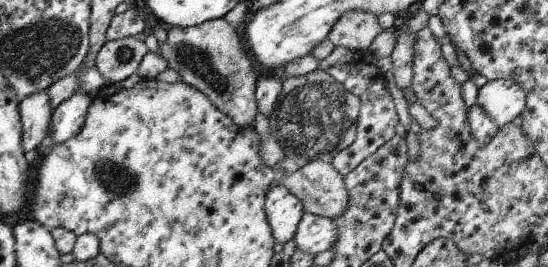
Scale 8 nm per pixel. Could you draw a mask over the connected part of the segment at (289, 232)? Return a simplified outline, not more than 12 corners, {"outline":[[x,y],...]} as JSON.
{"outline":[[277,185],[266,211],[280,245],[293,240],[303,203]]}

